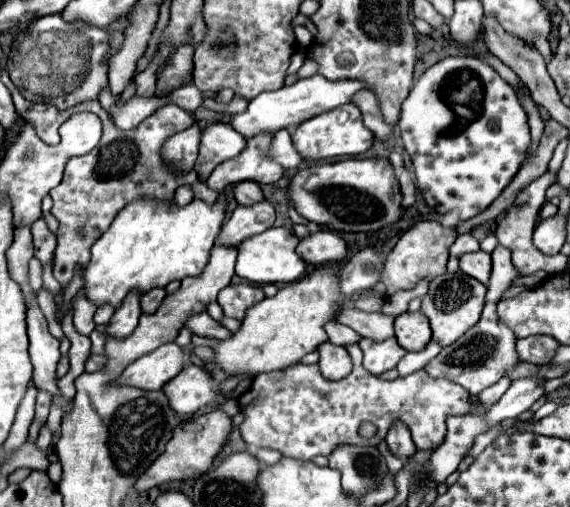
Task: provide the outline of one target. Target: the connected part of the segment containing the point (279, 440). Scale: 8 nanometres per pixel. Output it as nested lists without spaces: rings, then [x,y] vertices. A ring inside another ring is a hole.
[[[350,344],[346,350],[352,356],[354,370],[342,380],[326,380],[318,364],[294,364],[286,370],[258,374],[252,386],[238,398],[238,406],[246,414],[240,424],[244,442],[278,450],[288,458],[312,460],[318,454],[328,456],[338,444],[376,446],[388,428],[396,420],[402,420],[408,424],[416,448],[430,450],[442,444],[448,416],[470,414],[470,394],[458,384],[444,378],[430,378],[422,370],[388,382],[362,366],[358,344]],[[362,422],[372,422],[378,428],[372,438],[358,434]]]

